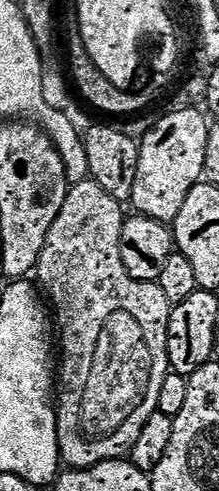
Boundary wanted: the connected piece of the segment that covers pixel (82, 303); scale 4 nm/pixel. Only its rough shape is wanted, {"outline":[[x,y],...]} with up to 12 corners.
{"outline":[[74,183],[36,273],[61,360],[117,310],[129,350],[168,360],[173,303],[122,258],[127,214]]}

